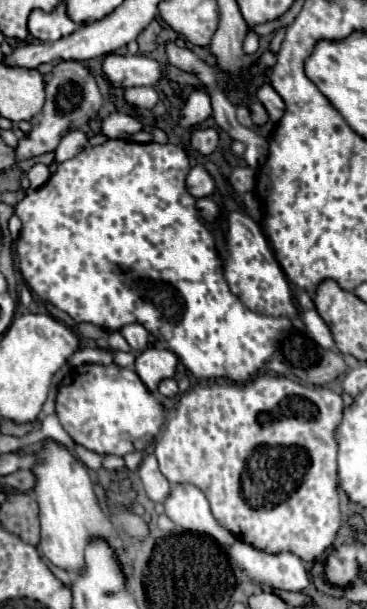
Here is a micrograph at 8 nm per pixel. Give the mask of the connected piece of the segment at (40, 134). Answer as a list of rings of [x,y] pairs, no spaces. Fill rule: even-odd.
[[[60,61],[44,77],[44,81],[46,81],[46,105],[44,105],[40,121],[28,133],[28,139],[20,141],[20,145],[16,149],[16,155],[20,159],[28,159],[34,155],[42,155],[46,151],[54,151],[62,135],[88,123],[90,119],[94,119],[104,103],[104,97],[100,95],[94,75],[80,61]]]

